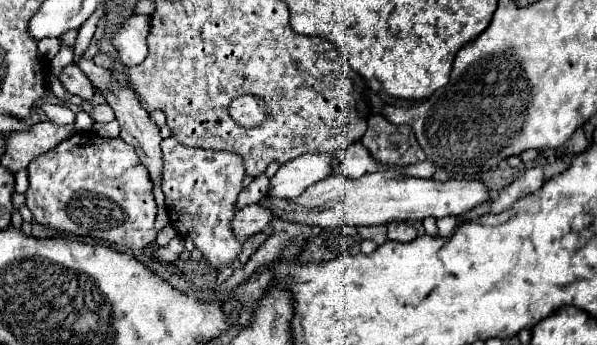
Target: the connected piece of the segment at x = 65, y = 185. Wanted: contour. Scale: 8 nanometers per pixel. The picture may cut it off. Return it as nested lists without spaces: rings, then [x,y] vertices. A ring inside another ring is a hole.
[[[81,131],[59,143],[53,151],[33,159],[27,167],[29,171],[29,189],[25,193],[27,207],[33,213],[33,219],[41,225],[55,227],[79,237],[91,237],[95,241],[109,241],[123,251],[137,251],[155,241],[155,213],[157,205],[151,191],[151,177],[147,167],[139,161],[137,153],[123,139],[105,139],[95,131]]]

